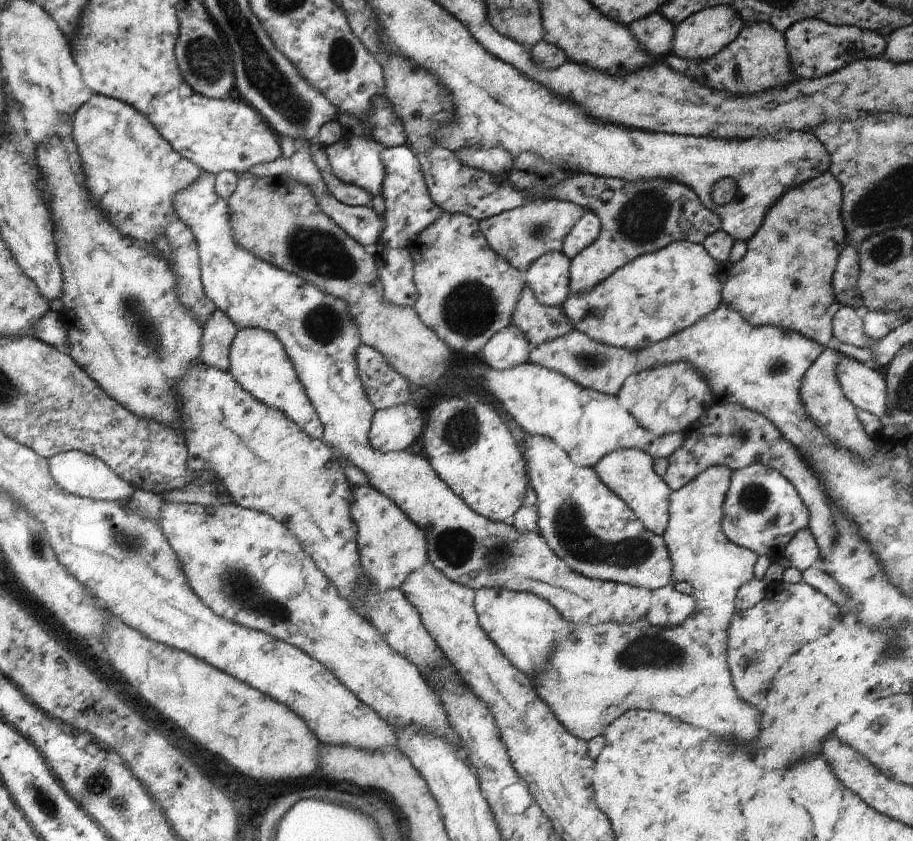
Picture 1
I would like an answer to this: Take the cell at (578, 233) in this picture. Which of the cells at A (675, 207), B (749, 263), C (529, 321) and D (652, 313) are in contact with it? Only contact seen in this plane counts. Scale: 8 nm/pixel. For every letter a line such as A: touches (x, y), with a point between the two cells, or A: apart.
A: touches (595, 236)
B: apart
C: apart
D: apart

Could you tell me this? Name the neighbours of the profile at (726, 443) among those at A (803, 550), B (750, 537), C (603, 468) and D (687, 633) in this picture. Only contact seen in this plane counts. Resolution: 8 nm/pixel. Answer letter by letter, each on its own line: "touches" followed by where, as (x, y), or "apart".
A: touches (814, 541)
B: touches (785, 478)
C: touches (666, 484)
D: touches (702, 471)

